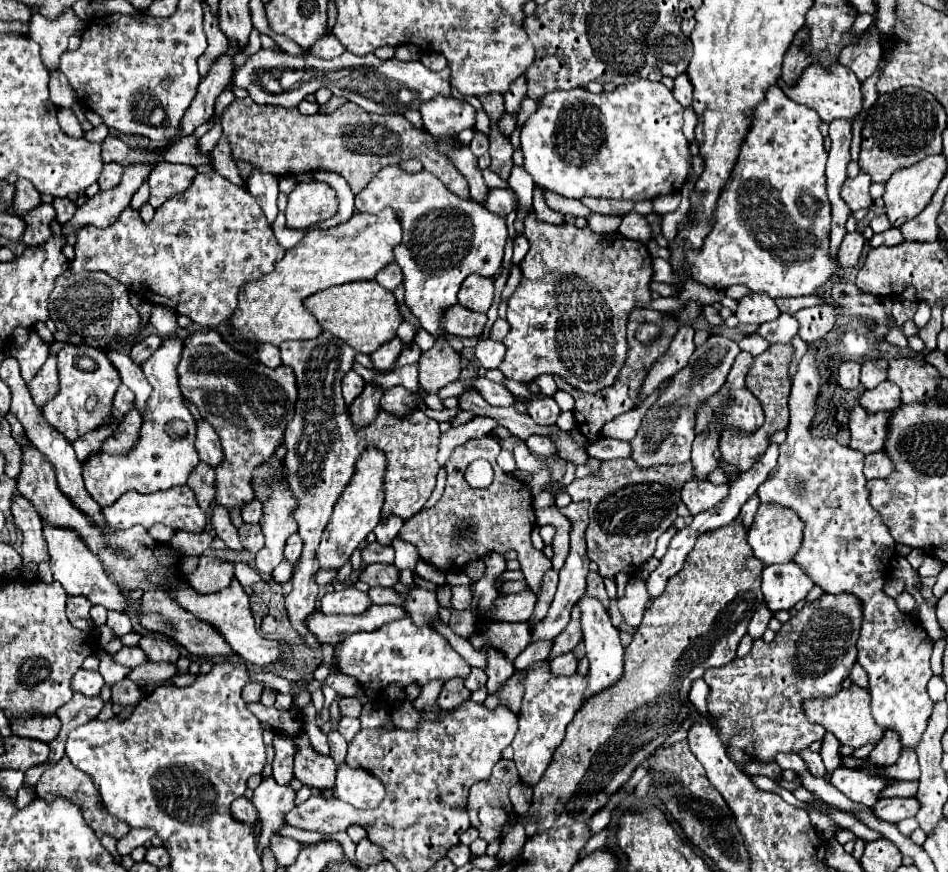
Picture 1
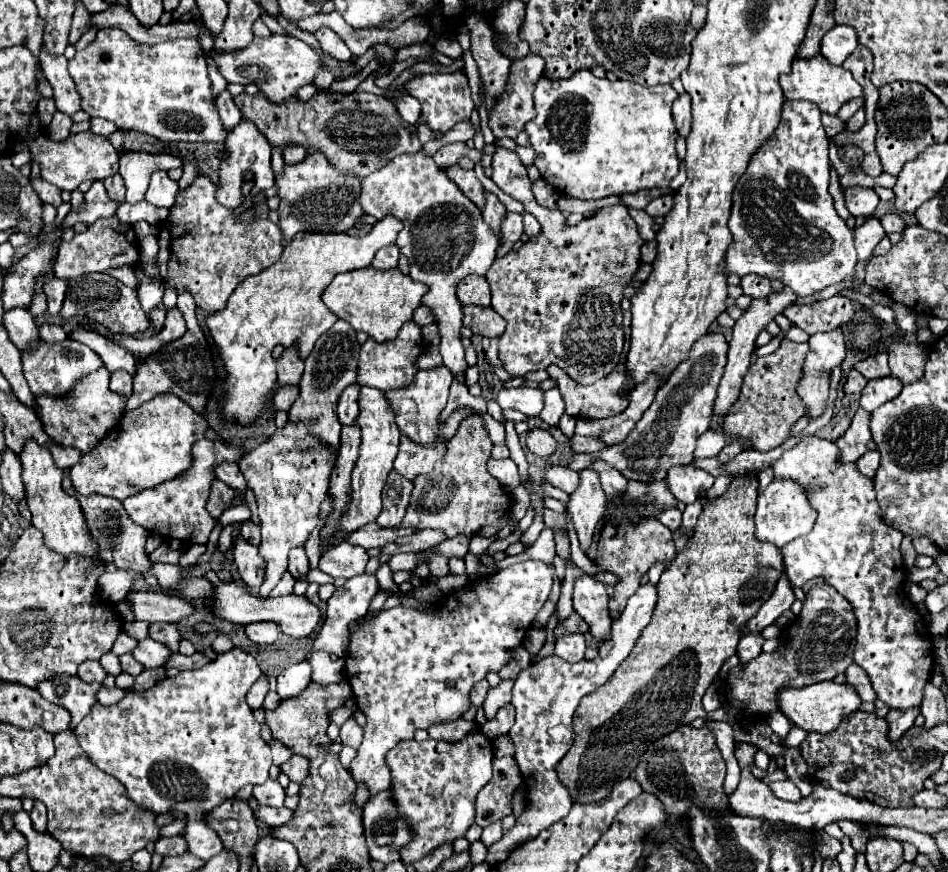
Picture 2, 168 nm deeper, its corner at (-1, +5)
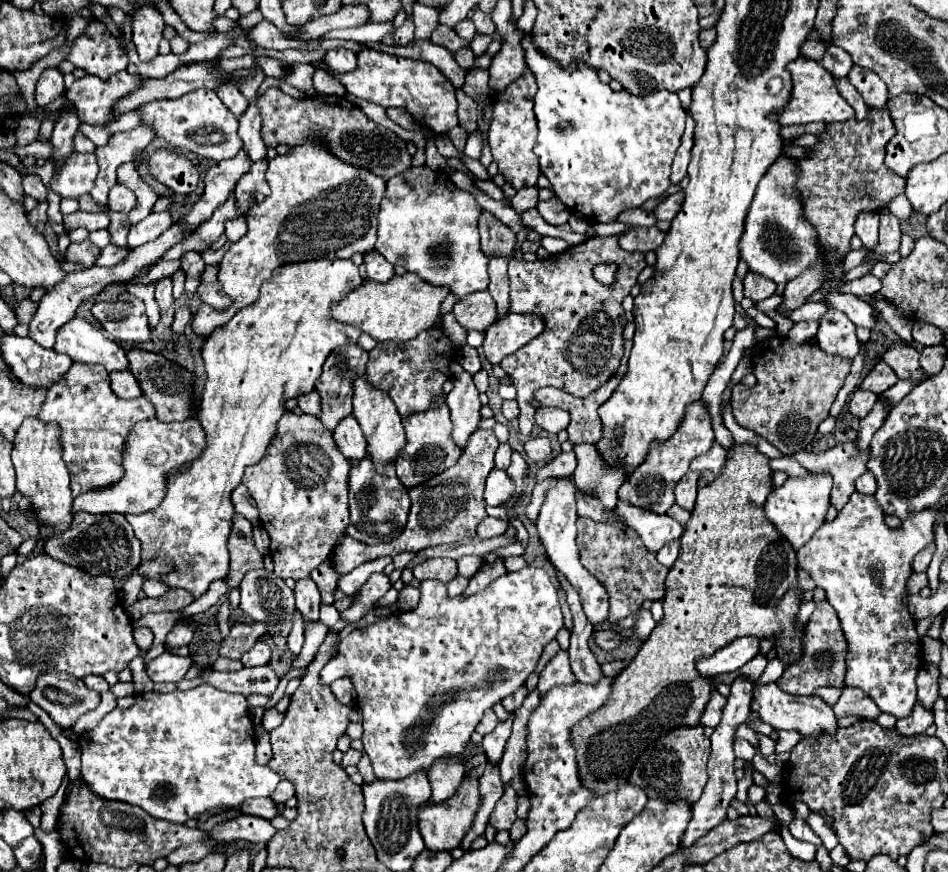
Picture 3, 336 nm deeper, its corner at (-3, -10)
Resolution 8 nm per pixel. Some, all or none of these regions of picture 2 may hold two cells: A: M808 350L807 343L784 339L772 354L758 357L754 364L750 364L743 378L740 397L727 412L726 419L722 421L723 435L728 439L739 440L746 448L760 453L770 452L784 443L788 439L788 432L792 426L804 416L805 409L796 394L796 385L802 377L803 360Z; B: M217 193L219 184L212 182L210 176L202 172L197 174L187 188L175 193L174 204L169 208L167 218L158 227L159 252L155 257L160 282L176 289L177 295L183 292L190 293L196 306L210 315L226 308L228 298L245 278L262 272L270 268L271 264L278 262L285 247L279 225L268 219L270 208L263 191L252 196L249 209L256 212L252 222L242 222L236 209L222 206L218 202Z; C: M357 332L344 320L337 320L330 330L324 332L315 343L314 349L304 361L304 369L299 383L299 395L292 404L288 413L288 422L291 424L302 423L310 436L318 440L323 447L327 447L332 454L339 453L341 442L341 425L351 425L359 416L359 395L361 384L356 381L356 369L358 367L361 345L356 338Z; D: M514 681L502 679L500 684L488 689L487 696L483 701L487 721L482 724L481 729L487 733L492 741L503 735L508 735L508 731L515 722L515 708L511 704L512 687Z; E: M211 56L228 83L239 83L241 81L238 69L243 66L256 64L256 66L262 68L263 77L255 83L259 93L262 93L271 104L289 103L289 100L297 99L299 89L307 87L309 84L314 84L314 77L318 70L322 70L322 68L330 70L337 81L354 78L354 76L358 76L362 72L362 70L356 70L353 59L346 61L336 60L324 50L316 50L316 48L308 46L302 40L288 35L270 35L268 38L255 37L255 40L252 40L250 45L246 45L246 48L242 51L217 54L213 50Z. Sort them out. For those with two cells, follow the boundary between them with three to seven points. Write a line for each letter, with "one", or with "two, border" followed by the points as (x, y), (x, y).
A: one
B: one
C: two, border (355, 381), (350, 383), (341, 392), (337, 400), (336, 412), (341, 424)
D: two, border (510, 703), (502, 705), (491, 718), (487, 719)
E: one

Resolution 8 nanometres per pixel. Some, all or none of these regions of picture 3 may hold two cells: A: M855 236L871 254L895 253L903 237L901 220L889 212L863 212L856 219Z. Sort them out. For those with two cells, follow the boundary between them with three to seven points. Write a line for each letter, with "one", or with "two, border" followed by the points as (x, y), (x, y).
A: two, border (879, 212), (878, 241), (871, 250)

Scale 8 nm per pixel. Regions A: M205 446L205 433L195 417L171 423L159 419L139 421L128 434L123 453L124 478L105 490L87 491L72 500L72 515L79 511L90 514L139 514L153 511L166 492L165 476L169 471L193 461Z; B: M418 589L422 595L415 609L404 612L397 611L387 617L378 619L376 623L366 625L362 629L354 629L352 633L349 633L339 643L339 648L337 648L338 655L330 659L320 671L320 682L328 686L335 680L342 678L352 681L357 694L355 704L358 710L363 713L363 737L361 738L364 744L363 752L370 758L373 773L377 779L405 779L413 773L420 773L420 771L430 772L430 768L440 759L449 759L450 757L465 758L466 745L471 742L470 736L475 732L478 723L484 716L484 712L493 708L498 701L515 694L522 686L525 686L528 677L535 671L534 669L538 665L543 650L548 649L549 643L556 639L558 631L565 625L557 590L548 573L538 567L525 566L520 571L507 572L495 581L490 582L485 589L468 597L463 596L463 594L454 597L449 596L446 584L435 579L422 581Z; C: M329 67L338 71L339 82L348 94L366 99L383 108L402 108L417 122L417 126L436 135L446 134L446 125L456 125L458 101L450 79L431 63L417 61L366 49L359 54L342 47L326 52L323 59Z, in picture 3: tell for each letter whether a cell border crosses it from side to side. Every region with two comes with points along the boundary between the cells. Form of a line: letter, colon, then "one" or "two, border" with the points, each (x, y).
A: one
B: one
C: two, border (359, 54), (356, 66), (352, 70), (339, 73)

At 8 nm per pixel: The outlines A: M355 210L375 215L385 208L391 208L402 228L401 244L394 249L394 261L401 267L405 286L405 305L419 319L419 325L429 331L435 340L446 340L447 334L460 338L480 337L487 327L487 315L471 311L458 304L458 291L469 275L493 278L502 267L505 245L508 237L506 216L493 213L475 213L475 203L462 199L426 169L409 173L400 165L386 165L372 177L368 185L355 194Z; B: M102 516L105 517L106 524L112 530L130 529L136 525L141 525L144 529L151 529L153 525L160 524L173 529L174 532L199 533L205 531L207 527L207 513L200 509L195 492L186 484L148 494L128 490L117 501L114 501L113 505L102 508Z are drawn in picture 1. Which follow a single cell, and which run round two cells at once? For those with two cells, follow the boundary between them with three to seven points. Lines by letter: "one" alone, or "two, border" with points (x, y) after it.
A: two, border (457, 304), (455, 303), (451, 306), (440, 318), (441, 323), (448, 332)
B: one

